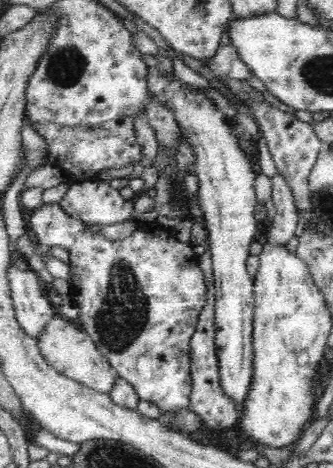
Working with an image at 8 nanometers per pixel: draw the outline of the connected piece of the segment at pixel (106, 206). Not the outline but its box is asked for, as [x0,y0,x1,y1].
[59,179,134,225]

